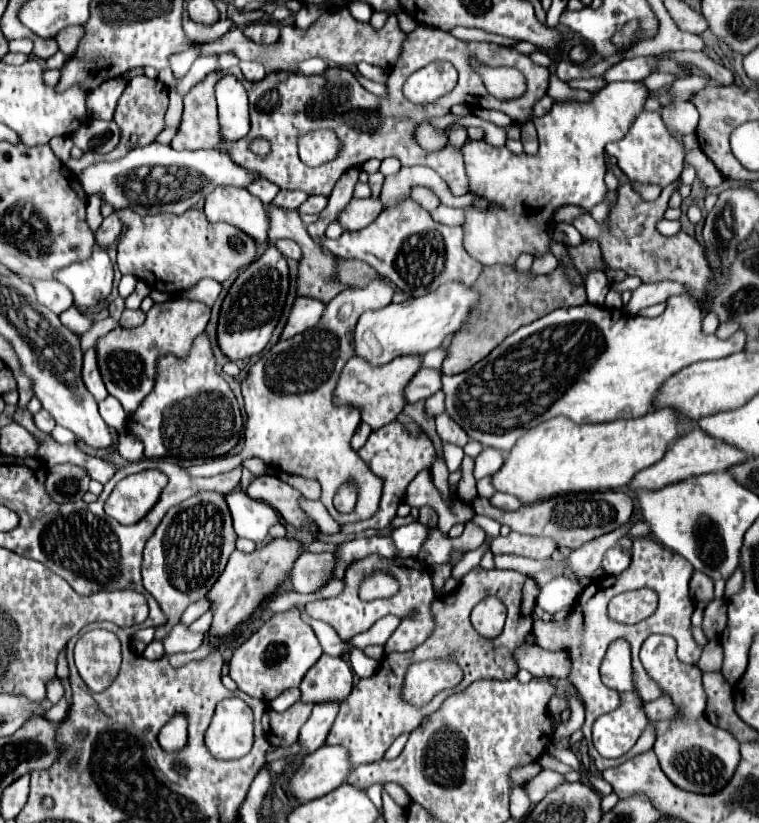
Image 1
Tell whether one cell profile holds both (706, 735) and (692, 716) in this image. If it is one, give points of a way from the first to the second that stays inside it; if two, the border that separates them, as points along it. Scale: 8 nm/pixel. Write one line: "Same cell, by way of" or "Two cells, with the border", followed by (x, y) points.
Same cell, by way of (693, 734)

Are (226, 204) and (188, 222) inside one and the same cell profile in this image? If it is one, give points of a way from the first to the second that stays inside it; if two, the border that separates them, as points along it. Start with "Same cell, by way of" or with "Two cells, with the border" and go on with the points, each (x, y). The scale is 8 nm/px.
Two cells, with the border (202, 207), (207, 219), (211, 223), (223, 222), (234, 225), (247, 233), (247, 235), (250, 235), (262, 246)

